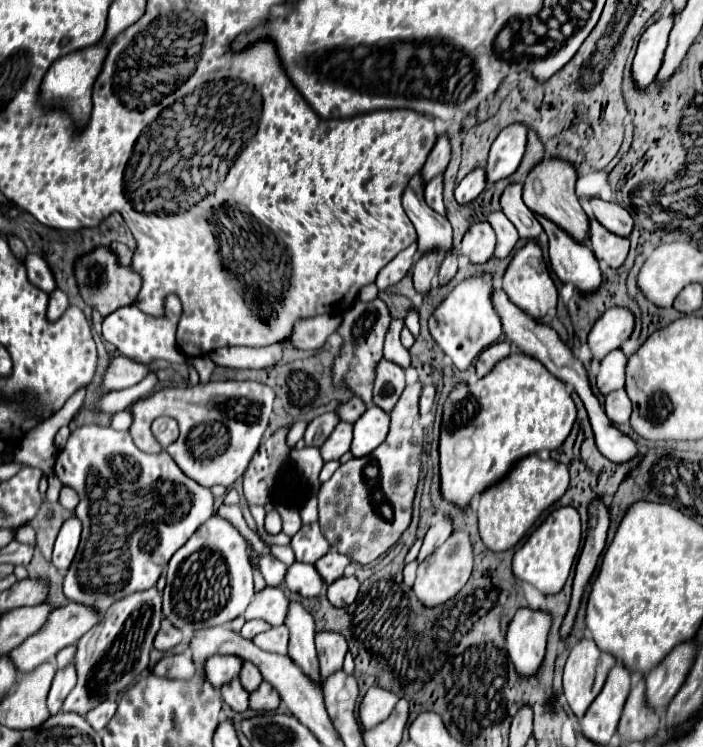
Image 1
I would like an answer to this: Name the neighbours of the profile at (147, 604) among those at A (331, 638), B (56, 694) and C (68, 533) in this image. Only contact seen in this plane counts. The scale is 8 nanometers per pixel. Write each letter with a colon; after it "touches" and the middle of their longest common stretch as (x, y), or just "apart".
A: apart
B: touches (73, 687)
C: apart

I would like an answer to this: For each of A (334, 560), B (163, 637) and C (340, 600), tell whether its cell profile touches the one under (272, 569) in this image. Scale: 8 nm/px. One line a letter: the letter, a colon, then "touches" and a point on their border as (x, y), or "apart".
A: apart
B: apart
C: apart

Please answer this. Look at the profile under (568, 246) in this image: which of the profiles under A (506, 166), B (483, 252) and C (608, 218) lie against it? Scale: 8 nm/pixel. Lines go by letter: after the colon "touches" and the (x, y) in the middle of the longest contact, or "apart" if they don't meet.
A: apart
B: apart
C: apart

